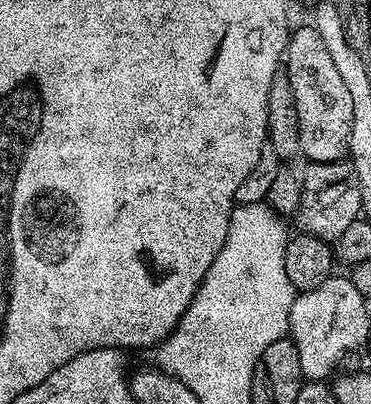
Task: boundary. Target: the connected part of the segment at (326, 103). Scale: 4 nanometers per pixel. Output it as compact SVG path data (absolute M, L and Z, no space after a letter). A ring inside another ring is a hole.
M314 26L291 29L286 49L286 75L294 90L294 106L298 106L298 138L309 161L316 165L345 159L354 106L350 106L350 94L346 82L342 82L342 74L338 74L334 58L330 58L330 50L326 50L326 42L322 42L322 34Z

